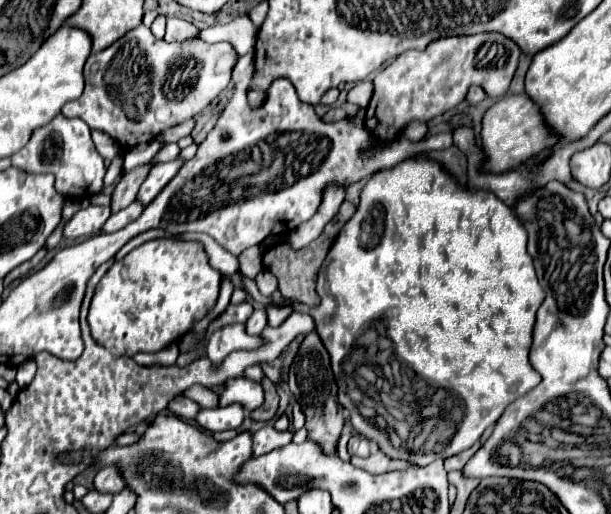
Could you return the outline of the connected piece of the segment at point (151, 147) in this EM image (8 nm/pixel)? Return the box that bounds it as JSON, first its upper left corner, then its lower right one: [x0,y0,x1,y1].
[124,140,164,172]

